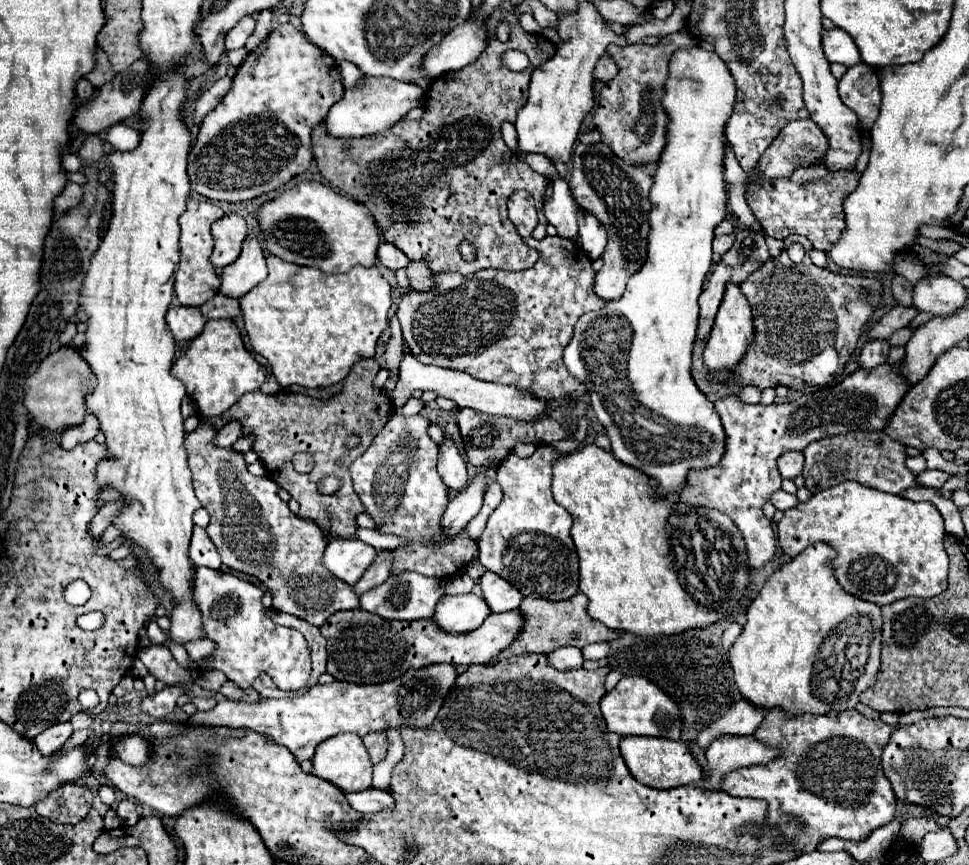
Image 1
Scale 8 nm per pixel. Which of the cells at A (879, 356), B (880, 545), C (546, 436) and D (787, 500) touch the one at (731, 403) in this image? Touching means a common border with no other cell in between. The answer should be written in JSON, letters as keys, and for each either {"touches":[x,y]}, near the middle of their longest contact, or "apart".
{"A":{"touches":[872,368]},"B":{"touches":[776,541]},"C":"apart","D":{"touches":[773,492]}}

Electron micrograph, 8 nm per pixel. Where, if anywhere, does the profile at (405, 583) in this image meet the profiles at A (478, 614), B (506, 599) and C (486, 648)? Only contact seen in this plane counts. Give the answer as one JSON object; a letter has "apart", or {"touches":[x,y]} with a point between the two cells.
{"A":{"touches":[435,605]},"B":"apart","C":{"touches":[393,619]}}

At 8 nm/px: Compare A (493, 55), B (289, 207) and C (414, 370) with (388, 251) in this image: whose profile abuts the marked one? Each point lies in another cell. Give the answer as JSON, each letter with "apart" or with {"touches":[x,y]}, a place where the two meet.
{"A":{"touches":[397,248]},"B":{"touches":[377,250]},"C":"apart"}

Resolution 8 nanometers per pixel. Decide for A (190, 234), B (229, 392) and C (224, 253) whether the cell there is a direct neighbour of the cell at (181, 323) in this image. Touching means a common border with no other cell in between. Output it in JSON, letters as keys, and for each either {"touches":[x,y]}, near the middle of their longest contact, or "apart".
{"A":{"touches":[190,306]},"B":{"touches":[198,334]},"C":"apart"}

